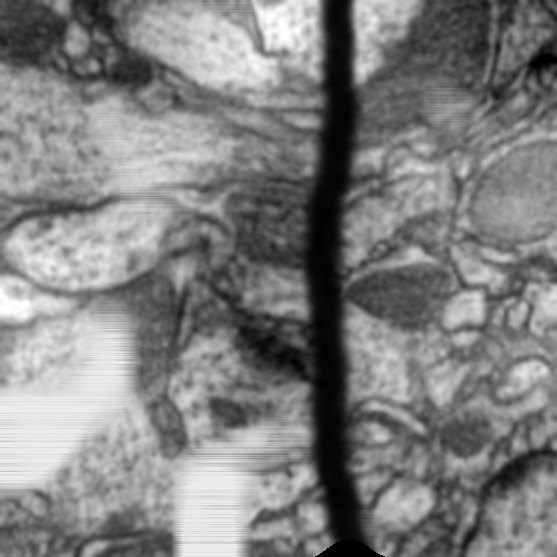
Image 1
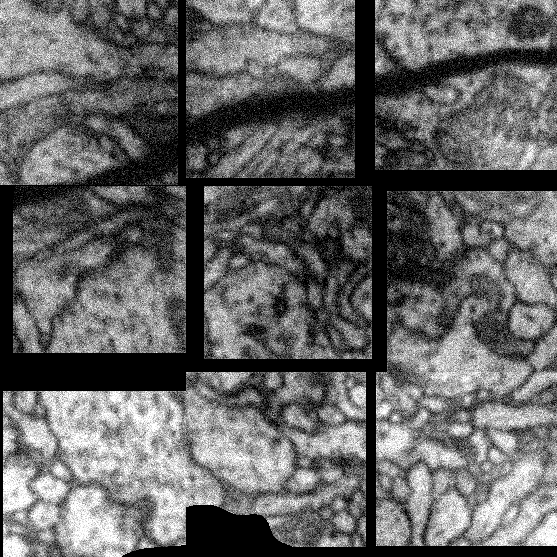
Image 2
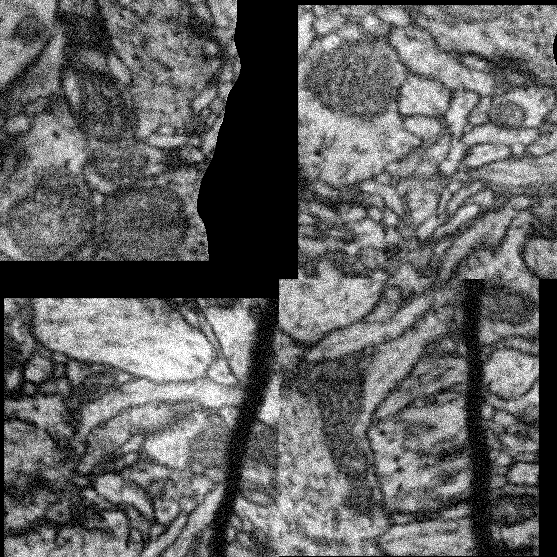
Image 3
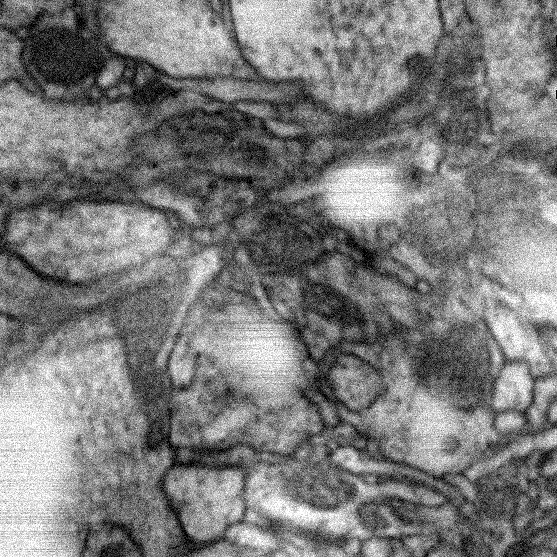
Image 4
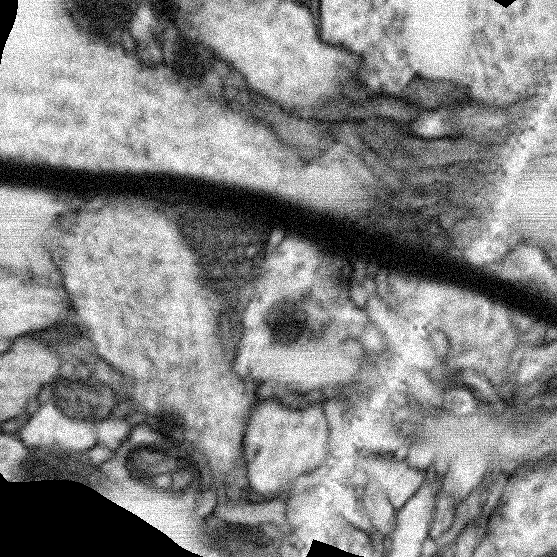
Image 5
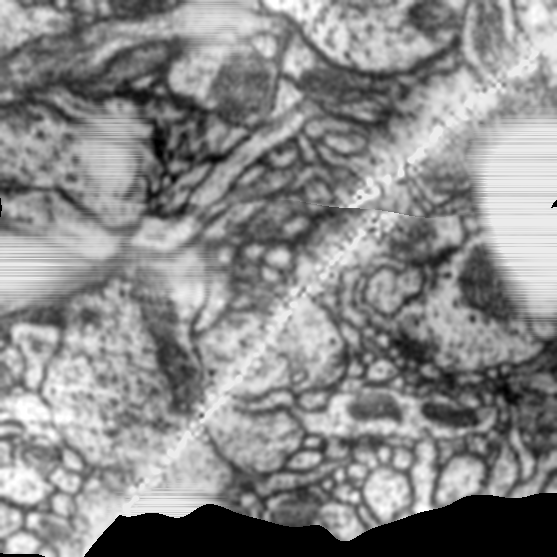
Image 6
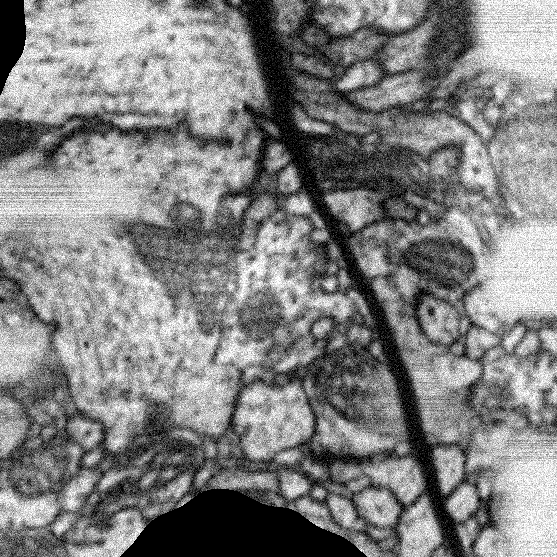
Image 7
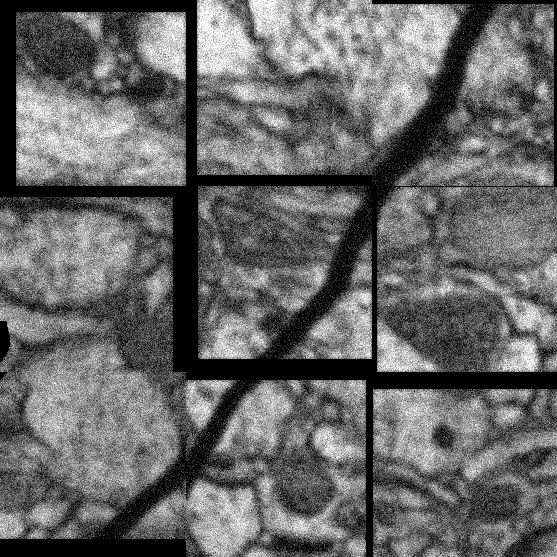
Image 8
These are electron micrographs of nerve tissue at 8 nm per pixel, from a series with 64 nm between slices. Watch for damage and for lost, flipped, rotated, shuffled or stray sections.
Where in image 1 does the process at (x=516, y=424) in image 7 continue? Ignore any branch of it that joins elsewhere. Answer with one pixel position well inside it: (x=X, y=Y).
(x=472, y=430)

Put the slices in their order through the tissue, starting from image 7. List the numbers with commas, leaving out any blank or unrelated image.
7, 5, 1, 8, 4, 3, 6, 2

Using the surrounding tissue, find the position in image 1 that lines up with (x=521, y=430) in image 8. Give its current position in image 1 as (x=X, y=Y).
(x=481, y=351)

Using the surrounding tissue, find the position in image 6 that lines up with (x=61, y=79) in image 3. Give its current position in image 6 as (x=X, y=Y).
(x=466, y=63)

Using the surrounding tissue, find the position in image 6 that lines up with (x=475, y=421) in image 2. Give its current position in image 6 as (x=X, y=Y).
(x=489, y=394)

